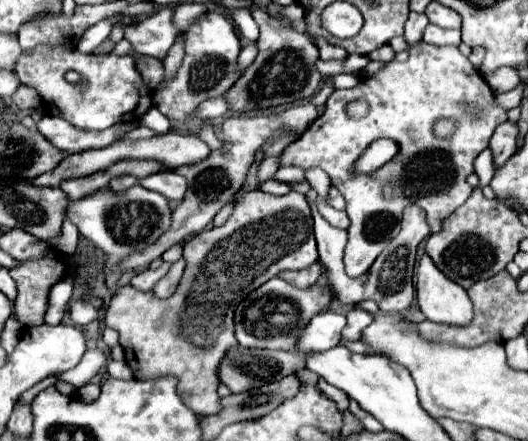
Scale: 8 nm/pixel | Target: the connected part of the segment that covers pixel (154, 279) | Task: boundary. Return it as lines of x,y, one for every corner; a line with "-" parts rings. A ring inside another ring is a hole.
163,262
163,266
159,266
157,270
143,270
143,272
137,272
131,279
130,285
137,290
151,290
165,274
169,272
169,264

